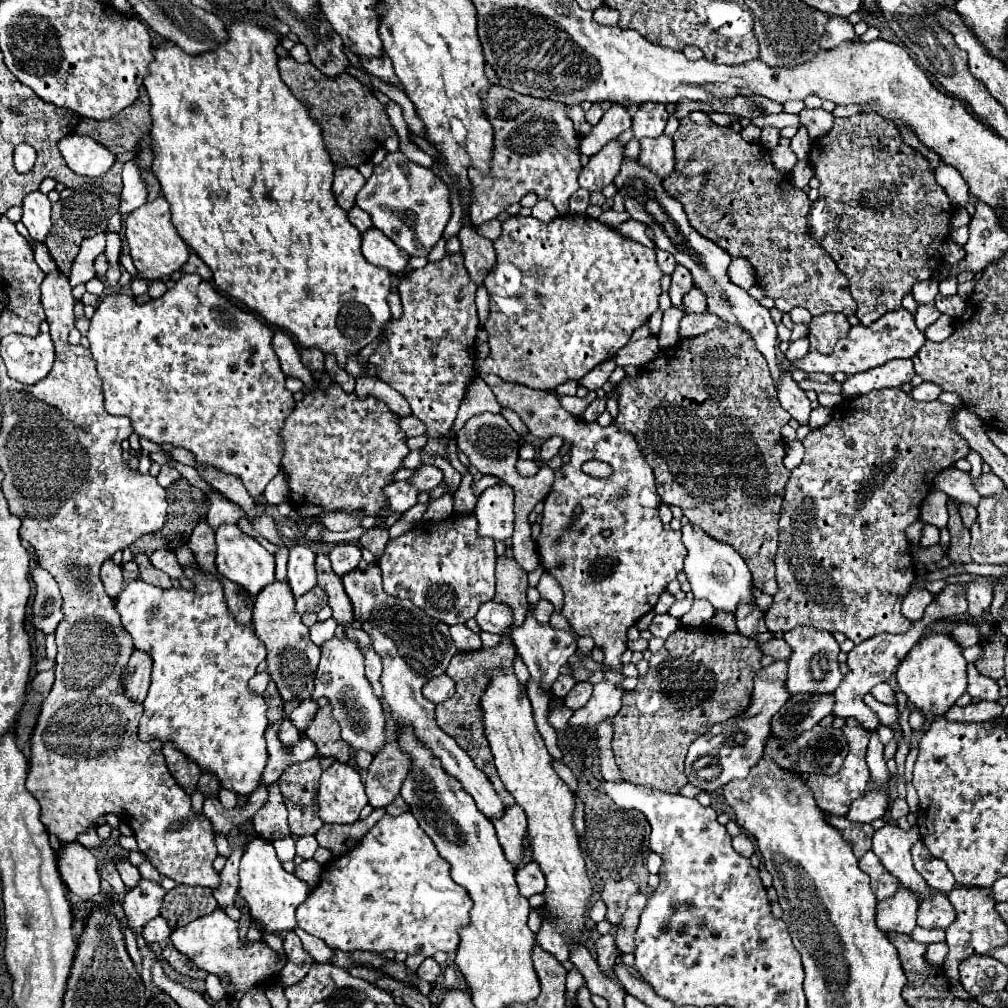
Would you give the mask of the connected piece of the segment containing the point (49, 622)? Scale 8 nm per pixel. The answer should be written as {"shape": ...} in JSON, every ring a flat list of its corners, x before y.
{"shape":[[43,568,33,570,33,582,35,582,35,598,33,598,31,624,43,634,51,634,63,620,59,588,53,576]]}

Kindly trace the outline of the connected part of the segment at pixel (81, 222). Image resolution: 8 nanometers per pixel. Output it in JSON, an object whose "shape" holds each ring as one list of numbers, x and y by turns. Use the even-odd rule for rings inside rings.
{"shape":[[83,184,79,188,65,188,59,194,59,200,53,204,53,228,45,238,45,246,49,248,49,254,53,256,59,272,63,272,65,276,69,276,71,272,71,264,77,258,79,246,85,238,91,238,99,232,107,230,109,218,119,210,119,196,117,194,109,194,105,188,101,186,93,186,93,184]]}

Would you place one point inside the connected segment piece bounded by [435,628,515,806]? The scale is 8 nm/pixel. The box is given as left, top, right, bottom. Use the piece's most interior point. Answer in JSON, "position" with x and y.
{"position":[460,717]}

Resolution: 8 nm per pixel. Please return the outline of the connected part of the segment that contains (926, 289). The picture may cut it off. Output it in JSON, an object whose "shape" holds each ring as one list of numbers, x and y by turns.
{"shape":[[923,280,923,282,915,282,913,284,913,296,919,304,933,304,935,296,937,296,937,280]]}

